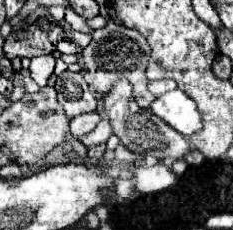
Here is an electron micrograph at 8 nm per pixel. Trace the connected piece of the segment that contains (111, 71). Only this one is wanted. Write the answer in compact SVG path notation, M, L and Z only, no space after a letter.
M109 19L109 25L107 27L93 31L93 41L89 43L89 47L85 47L81 51L81 61L85 65L87 83L97 93L105 95L107 89L111 89L111 83L115 83L119 77L127 77L131 81L133 89L135 89L133 91L135 93L135 101L141 107L147 109L157 99L157 95L153 95L147 89L149 79L147 79L145 71L147 71L147 63L149 63L149 53L151 53L151 47L149 47L149 43L145 41L145 37L139 31L121 27L121 25L117 25L117 23L113 23Z

